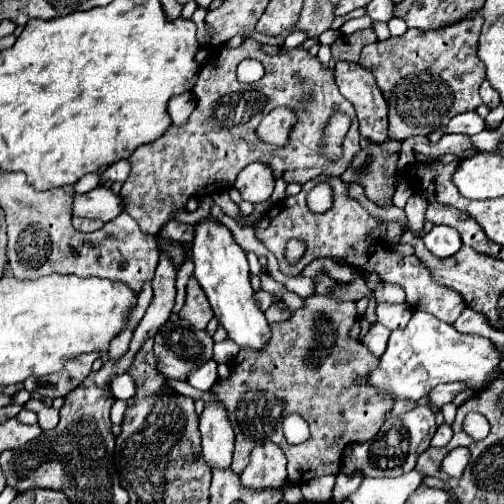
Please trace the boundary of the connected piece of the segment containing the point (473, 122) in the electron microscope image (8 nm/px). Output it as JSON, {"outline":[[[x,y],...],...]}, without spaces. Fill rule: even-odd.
{"outline":[[[471,111],[467,115],[455,115],[455,119],[451,119],[451,123],[447,123],[447,127],[443,127],[443,133],[463,133],[463,135],[475,135],[479,131],[485,129],[483,119]]]}

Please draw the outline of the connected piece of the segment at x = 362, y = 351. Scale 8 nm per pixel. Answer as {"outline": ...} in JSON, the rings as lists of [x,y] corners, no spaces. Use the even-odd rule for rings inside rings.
{"outline":[[[325,273],[315,277],[315,295],[305,299],[305,307],[295,311],[289,321],[273,323],[273,337],[263,351],[247,351],[241,349],[233,363],[229,381],[219,379],[213,385],[213,397],[225,407],[227,417],[235,431],[235,455],[231,469],[241,475],[249,463],[249,453],[259,441],[272,441],[279,445],[287,455],[287,479],[293,485],[303,485],[319,475],[339,475],[343,463],[343,451],[353,443],[367,443],[377,435],[381,425],[385,423],[385,415],[393,409],[395,399],[387,397],[379,399],[379,391],[371,389],[369,371],[379,365],[379,359],[369,353],[365,345],[357,345],[357,341],[349,339],[349,329],[357,319],[355,303],[335,301],[329,291],[337,283]],[[299,411],[299,415],[309,423],[311,437],[303,445],[287,445],[283,437],[283,419],[285,415]]]}

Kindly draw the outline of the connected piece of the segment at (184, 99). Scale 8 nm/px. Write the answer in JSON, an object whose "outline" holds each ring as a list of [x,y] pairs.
{"outline":[[[191,91],[173,95],[167,105],[167,111],[169,111],[175,125],[183,125],[193,109],[195,109],[195,95]]]}

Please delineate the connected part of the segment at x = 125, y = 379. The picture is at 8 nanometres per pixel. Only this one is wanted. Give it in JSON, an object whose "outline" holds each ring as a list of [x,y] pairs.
{"outline":[[[121,373],[121,375],[113,377],[111,391],[113,391],[113,397],[115,399],[129,401],[135,395],[135,379],[129,373]]]}

